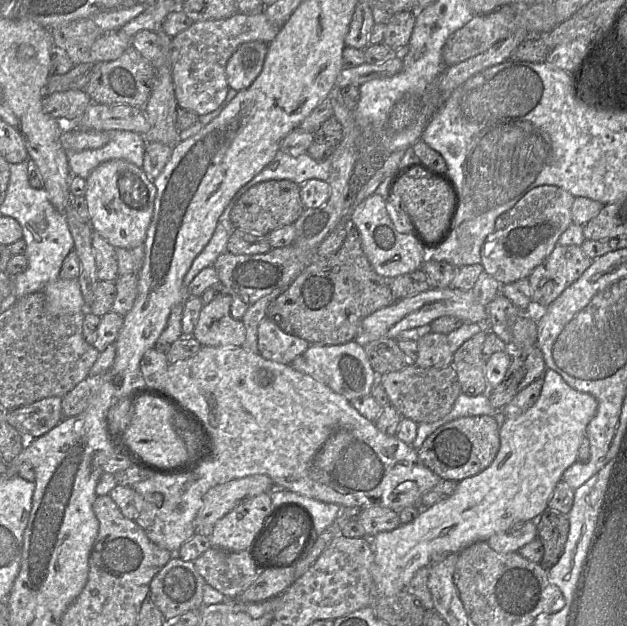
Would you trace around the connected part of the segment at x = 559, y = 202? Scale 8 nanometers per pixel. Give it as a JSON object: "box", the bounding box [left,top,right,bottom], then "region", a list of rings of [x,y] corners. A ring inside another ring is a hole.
{"box":[481,185,575,285],"region":[[[543,185],[531,189],[508,211],[504,229],[489,234],[481,248],[484,271],[501,285],[528,278],[553,251],[561,234],[571,225],[571,208],[575,197],[553,186]]]}

